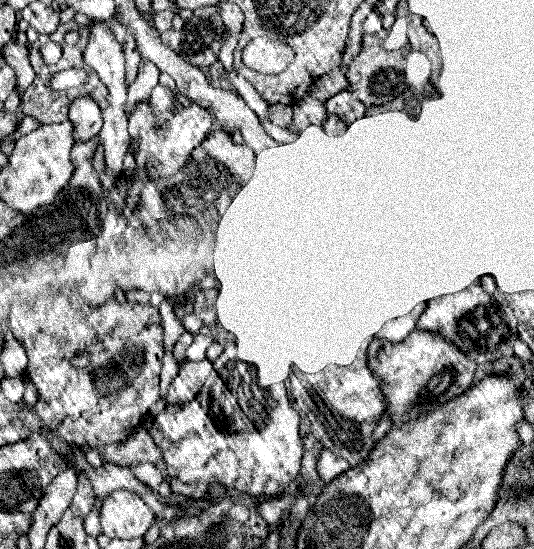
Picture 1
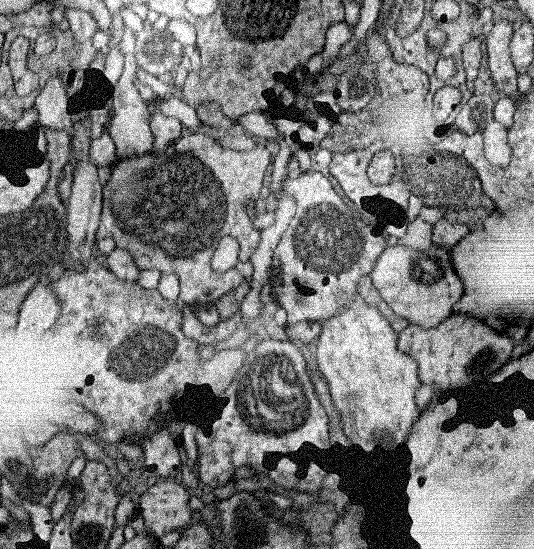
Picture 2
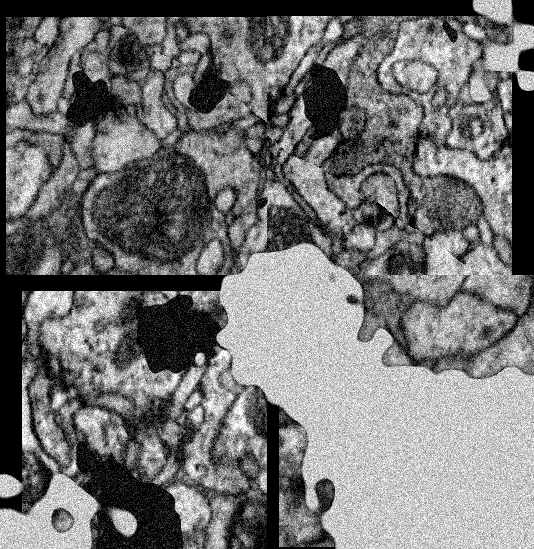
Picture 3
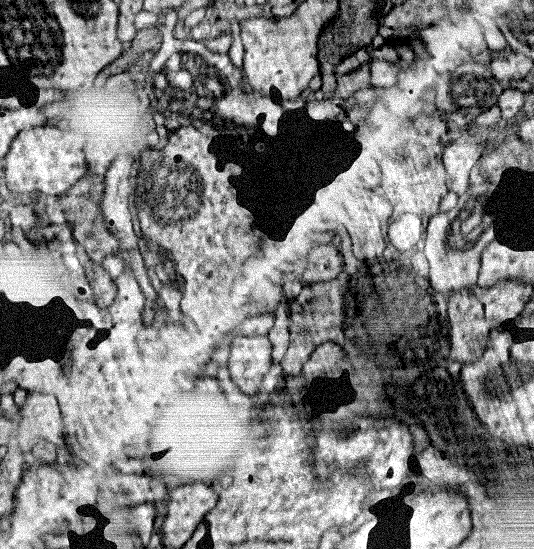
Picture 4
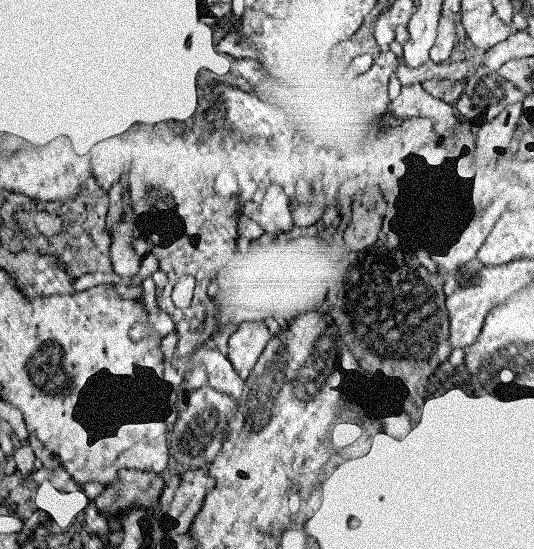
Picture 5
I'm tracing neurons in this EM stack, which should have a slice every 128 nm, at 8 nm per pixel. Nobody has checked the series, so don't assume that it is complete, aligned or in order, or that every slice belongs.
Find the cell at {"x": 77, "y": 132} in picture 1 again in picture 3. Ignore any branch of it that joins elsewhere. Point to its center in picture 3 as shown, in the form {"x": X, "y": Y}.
{"x": 76, "y": 30}

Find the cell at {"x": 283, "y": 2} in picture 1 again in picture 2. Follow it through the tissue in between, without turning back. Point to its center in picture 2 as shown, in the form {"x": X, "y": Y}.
{"x": 273, "y": 7}

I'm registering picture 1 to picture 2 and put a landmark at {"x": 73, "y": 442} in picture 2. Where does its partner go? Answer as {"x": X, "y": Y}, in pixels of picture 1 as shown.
{"x": 44, "y": 449}

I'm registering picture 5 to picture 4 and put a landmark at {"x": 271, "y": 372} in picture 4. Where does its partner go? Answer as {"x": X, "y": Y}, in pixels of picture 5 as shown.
{"x": 266, "y": 362}

